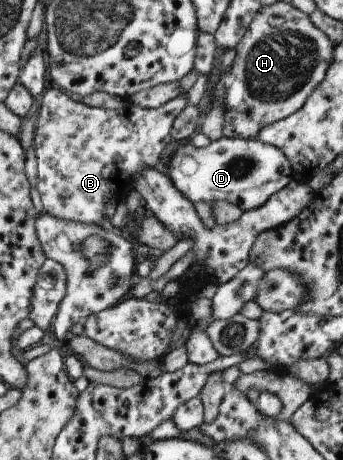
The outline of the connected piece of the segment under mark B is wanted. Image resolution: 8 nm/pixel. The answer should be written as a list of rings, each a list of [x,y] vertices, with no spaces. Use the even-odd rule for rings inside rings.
[[[54,85],[43,92],[38,110],[36,127],[31,146],[35,152],[36,188],[42,205],[42,211],[55,219],[79,221],[105,226],[105,205],[109,199],[124,201],[127,193],[133,189],[135,177],[145,167],[155,167],[161,151],[171,143],[169,131],[173,119],[187,105],[183,96],[177,96],[159,107],[143,109],[122,100],[117,109],[103,109],[86,106],[76,96],[70,96]]]

